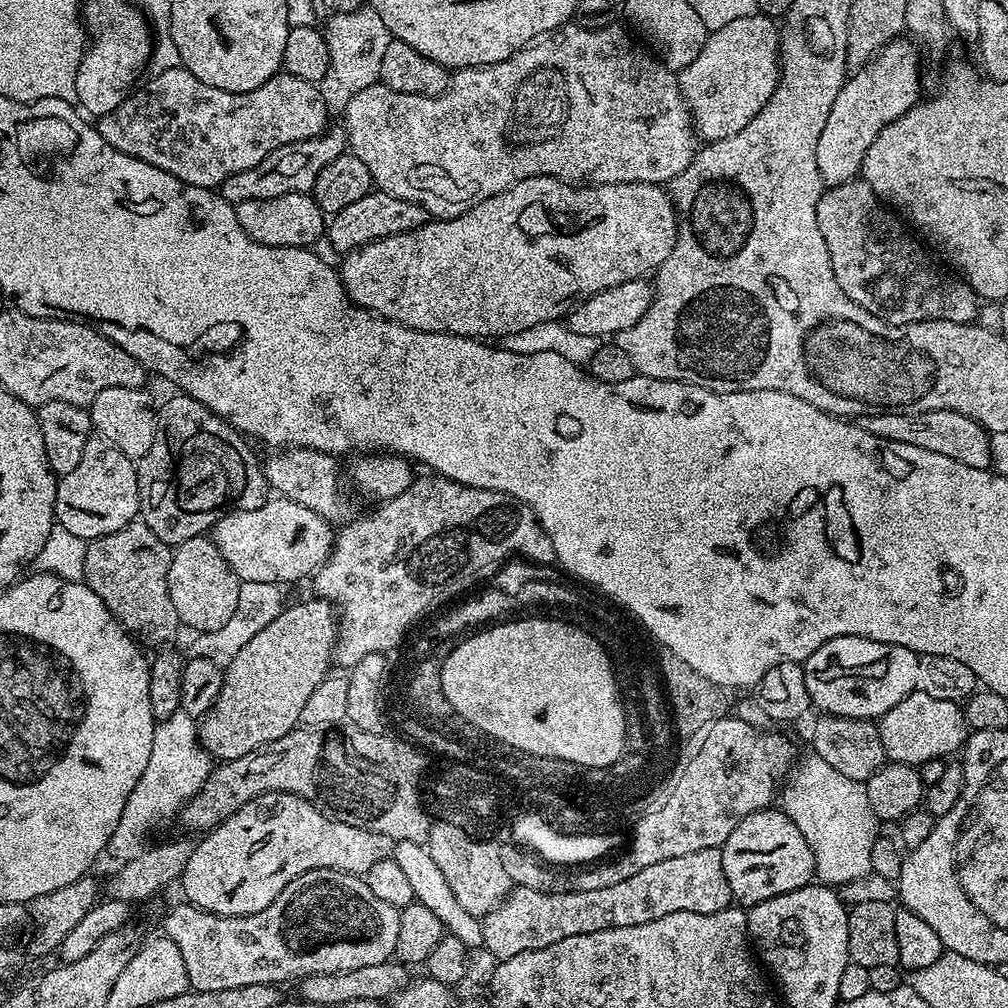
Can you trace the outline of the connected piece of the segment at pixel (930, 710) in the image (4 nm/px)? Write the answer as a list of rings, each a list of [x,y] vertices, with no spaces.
[[[919,690],[912,692],[896,706],[890,706],[886,714],[879,717],[878,727],[884,755],[894,764],[919,766],[931,760],[944,760],[951,752],[963,749],[970,729],[964,721],[964,709],[954,702],[942,702],[942,698],[930,698],[930,694]]]

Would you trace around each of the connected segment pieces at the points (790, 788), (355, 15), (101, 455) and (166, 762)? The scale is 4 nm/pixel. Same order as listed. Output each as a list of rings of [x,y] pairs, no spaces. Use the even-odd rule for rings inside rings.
[[[815,754],[809,755],[809,760],[800,769],[798,768],[791,773],[792,781],[785,788],[783,785],[778,800],[782,805],[782,811],[792,819],[794,826],[798,826],[798,830],[802,830],[806,838],[806,846],[810,846],[814,854],[815,879],[822,885],[841,886],[867,876],[872,870],[870,846],[876,841],[878,835],[878,829],[876,829],[878,821],[864,793],[864,784],[858,780],[846,778],[846,774],[838,774],[834,766],[822,762],[822,758],[818,758]]]
[[[370,6],[338,12],[327,17],[328,28],[323,29],[326,46],[330,50],[331,75],[342,87],[352,92],[362,90],[366,86],[377,83],[382,70],[382,57],[386,54],[386,46],[394,39],[388,31],[386,22],[378,18],[376,11]]]
[[[93,434],[82,450],[82,459],[70,474],[56,481],[56,518],[59,527],[83,540],[97,540],[140,516],[140,491],[136,464],[101,436]]]
[[[180,709],[170,718],[159,721],[152,735],[146,769],[130,792],[122,810],[122,818],[108,843],[109,855],[112,854],[118,862],[127,862],[144,852],[148,844],[146,837],[153,830],[153,824],[170,817],[175,811],[181,811],[205,784],[213,767],[211,756],[200,744],[195,717]]]

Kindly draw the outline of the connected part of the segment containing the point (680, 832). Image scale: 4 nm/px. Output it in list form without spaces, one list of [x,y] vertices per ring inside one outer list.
[[[735,714],[725,715],[724,719],[715,720],[704,729],[698,750],[678,778],[679,787],[673,793],[672,800],[668,800],[663,810],[647,816],[640,824],[636,845],[630,846],[617,860],[609,864],[600,862],[595,866],[584,866],[579,869],[581,872],[563,870],[560,874],[549,874],[525,859],[524,855],[512,851],[512,848],[505,848],[502,866],[506,866],[506,874],[515,887],[526,890],[603,890],[605,886],[614,886],[658,862],[682,858],[682,854],[695,854],[698,850],[723,848],[726,838],[734,834],[734,826],[738,826],[742,818],[769,807],[777,799],[776,776],[784,771],[787,773],[793,767],[792,759],[796,752],[791,742],[776,732],[768,731],[755,728]]]

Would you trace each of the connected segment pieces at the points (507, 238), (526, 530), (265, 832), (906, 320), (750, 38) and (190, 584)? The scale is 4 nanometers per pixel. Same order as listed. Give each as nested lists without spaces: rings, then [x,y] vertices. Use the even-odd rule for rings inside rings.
[[[531,176],[525,180],[519,180],[505,192],[499,192],[478,202],[473,208],[468,208],[462,214],[451,218],[432,218],[420,228],[387,236],[381,240],[364,244],[360,248],[354,248],[341,259],[344,261],[338,264],[338,271],[348,299],[356,307],[364,308],[367,312],[374,312],[383,319],[393,320],[408,328],[416,328],[419,332],[449,332],[452,336],[503,338],[510,334],[518,334],[518,330],[530,330],[530,326],[538,326],[542,322],[559,321],[561,318],[567,317],[577,302],[590,298],[602,290],[622,286],[622,282],[638,280],[655,273],[656,269],[662,266],[662,262],[666,262],[666,258],[670,258],[676,245],[677,231],[676,206],[672,203],[671,195],[659,184],[639,184],[638,182],[602,184],[596,182],[591,186],[577,187],[575,183],[558,180],[555,176]]]
[[[439,474],[424,475],[428,476],[422,477],[421,480],[420,477],[413,479],[412,485],[406,490],[402,490],[402,494],[377,503],[373,507],[376,509],[369,516],[361,515],[359,518],[352,520],[351,523],[343,525],[335,533],[332,542],[332,553],[326,558],[324,565],[311,577],[310,585],[312,584],[313,590],[316,591],[313,593],[319,599],[328,601],[338,613],[338,639],[334,660],[337,665],[340,663],[344,667],[341,669],[351,670],[358,662],[362,662],[362,658],[366,658],[368,654],[374,654],[375,652],[388,654],[388,651],[391,653],[393,650],[399,649],[404,637],[413,625],[419,621],[423,611],[431,610],[428,604],[432,604],[432,600],[442,600],[444,596],[462,592],[464,591],[464,584],[472,584],[472,580],[476,580],[476,576],[484,576],[484,572],[492,572],[492,568],[496,568],[496,560],[500,560],[500,556],[511,556],[514,542],[534,542],[534,556],[538,557],[538,565],[549,566],[548,564],[550,564],[552,566],[556,564],[554,542],[550,542],[546,530],[538,522],[538,518],[530,510],[530,506],[526,506],[518,498],[514,498],[510,494],[502,494],[498,490],[482,490],[474,486],[462,486],[458,482]]]
[[[267,792],[246,802],[242,810],[230,814],[226,822],[203,833],[199,839],[195,841],[190,862],[186,862],[186,870],[180,875],[178,884],[184,887],[183,899],[187,903],[219,916],[249,916],[258,914],[258,910],[266,910],[287,884],[310,870],[325,868],[363,874],[370,870],[370,866],[389,859],[394,847],[393,840],[386,838],[386,834],[346,826],[346,822],[332,819],[308,800],[289,792]]]
[[[857,178],[822,193],[818,202],[818,230],[822,230],[834,274],[845,294],[889,324],[903,326],[923,320],[971,324],[979,317],[976,315],[982,304],[976,291],[959,275],[947,276],[920,249],[921,241],[885,207],[864,179]]]
[[[747,16],[729,22],[716,32],[708,33],[708,40],[702,46],[702,54],[690,62],[690,66],[679,69],[678,79],[680,93],[688,103],[694,121],[696,135],[701,141],[711,142],[730,138],[730,134],[738,134],[762,106],[774,94],[780,81],[780,30],[777,21],[771,16]]]
[[[211,535],[186,538],[186,542],[175,545],[168,589],[170,602],[174,602],[174,610],[185,629],[193,628],[192,632],[196,634],[222,629],[237,609],[240,584],[241,581],[234,570],[230,570],[226,558],[222,558]]]

